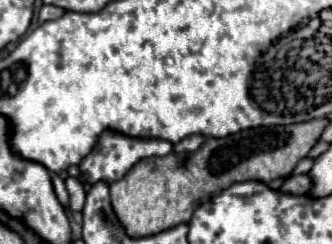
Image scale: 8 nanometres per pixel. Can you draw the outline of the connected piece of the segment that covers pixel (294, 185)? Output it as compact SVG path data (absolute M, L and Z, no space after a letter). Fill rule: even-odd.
M292 174L282 184L282 190L290 194L306 194L310 190L310 184L314 184L314 180L310 180L310 174Z

